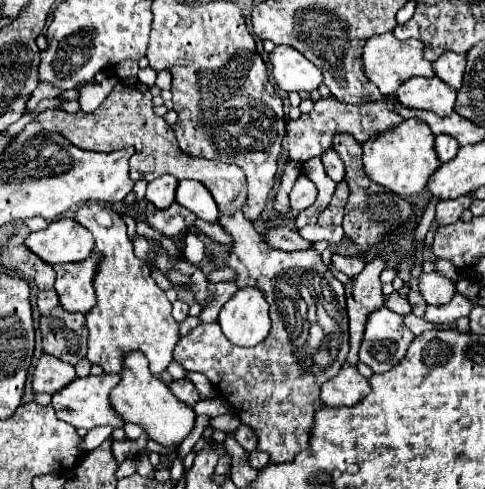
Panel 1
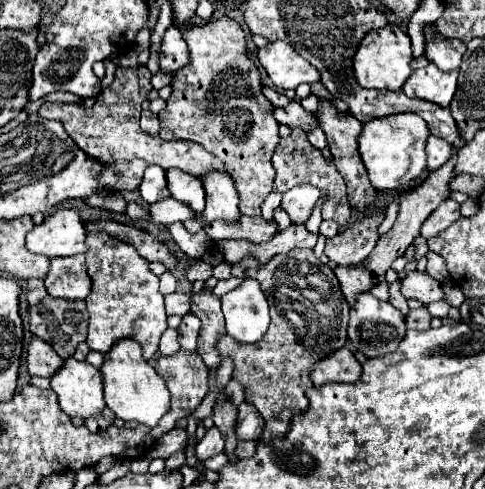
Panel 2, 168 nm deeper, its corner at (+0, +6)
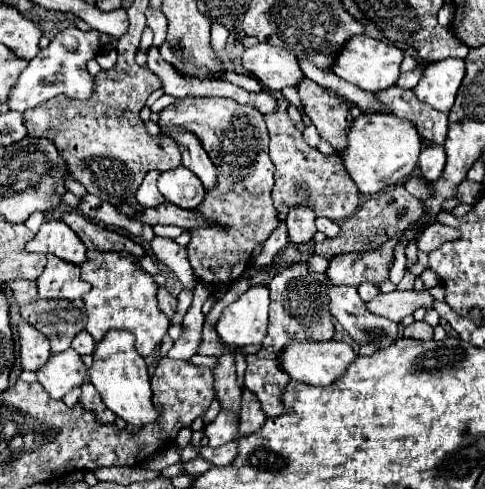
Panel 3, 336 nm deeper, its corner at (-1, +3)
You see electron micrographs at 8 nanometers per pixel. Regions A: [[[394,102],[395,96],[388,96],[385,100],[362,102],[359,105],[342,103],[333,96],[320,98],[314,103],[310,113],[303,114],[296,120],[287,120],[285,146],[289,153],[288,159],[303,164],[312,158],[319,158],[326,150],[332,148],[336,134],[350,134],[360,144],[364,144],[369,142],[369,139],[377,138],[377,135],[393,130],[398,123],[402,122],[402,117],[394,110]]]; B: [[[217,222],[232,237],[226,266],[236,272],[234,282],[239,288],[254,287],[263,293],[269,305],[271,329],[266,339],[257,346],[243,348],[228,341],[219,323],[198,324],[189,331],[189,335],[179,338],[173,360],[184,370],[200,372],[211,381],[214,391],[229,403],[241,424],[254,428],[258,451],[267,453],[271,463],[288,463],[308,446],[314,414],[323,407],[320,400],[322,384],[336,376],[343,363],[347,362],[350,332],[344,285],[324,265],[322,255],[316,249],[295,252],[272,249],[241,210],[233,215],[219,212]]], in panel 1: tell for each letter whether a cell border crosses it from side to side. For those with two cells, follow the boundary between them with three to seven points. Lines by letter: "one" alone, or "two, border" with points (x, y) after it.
A: one
B: one

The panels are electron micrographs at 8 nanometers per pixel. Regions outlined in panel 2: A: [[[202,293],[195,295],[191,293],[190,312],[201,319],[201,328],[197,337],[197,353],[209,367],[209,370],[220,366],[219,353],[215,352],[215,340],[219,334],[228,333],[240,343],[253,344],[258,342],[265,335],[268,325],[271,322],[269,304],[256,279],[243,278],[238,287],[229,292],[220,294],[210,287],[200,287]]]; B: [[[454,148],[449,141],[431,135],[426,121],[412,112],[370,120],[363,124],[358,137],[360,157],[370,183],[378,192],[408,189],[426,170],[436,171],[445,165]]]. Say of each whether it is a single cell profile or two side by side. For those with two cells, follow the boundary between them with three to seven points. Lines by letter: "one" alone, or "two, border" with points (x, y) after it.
A: two, border (220, 294), (220, 310), (224, 317), (225, 332)
B: two, border (430, 134), (424, 147), (427, 169)

